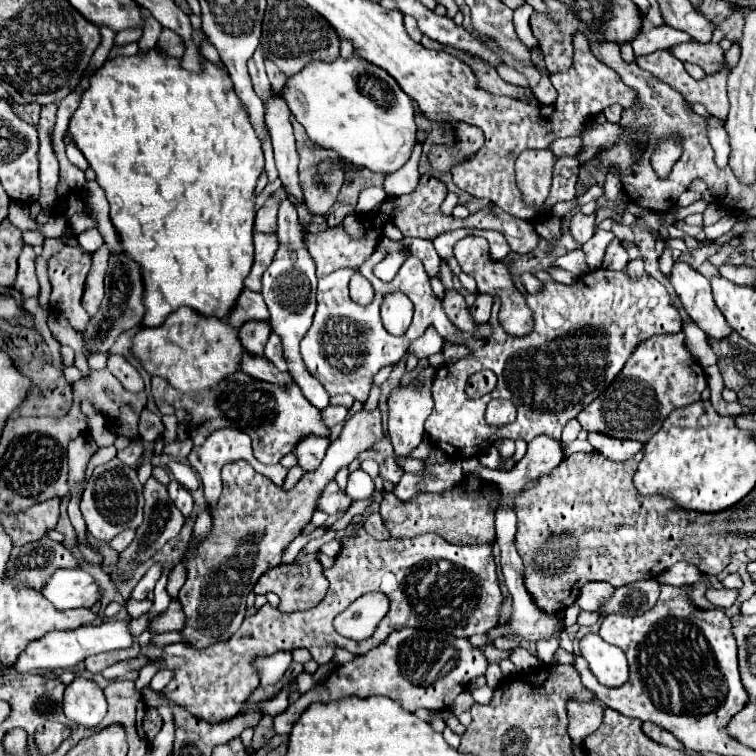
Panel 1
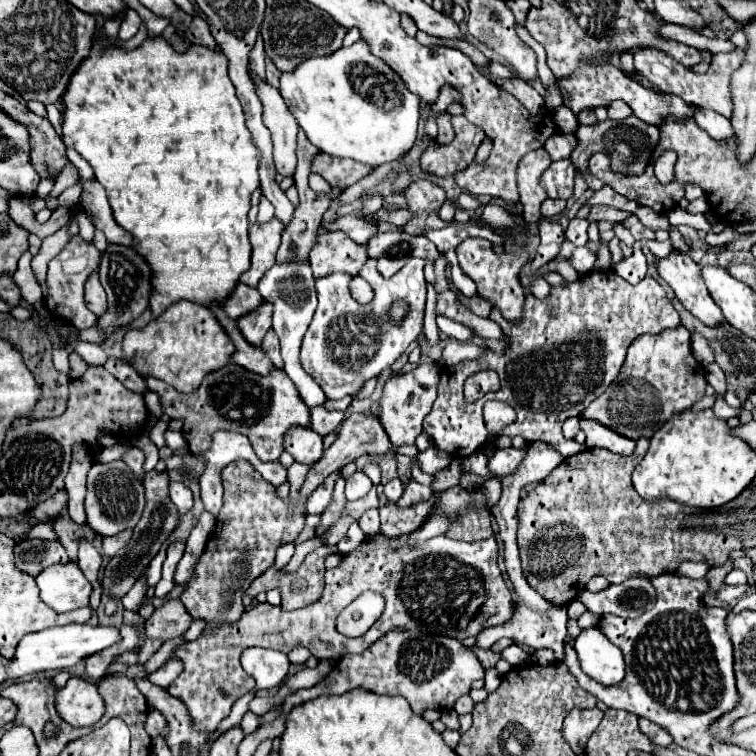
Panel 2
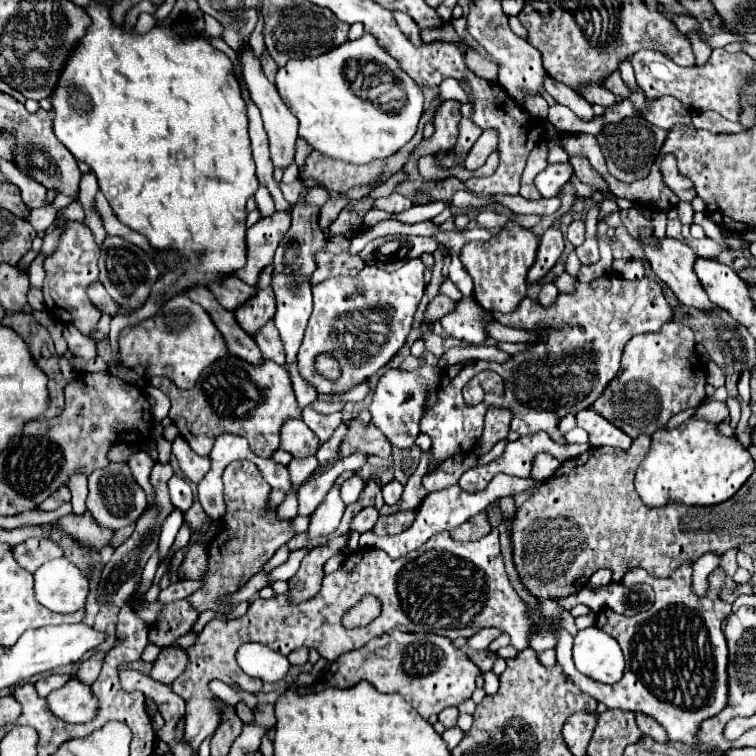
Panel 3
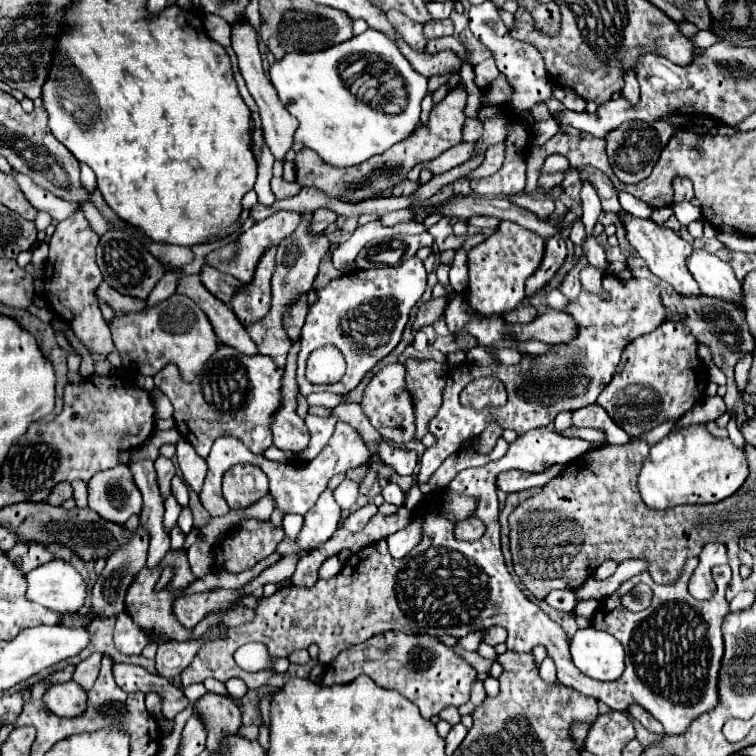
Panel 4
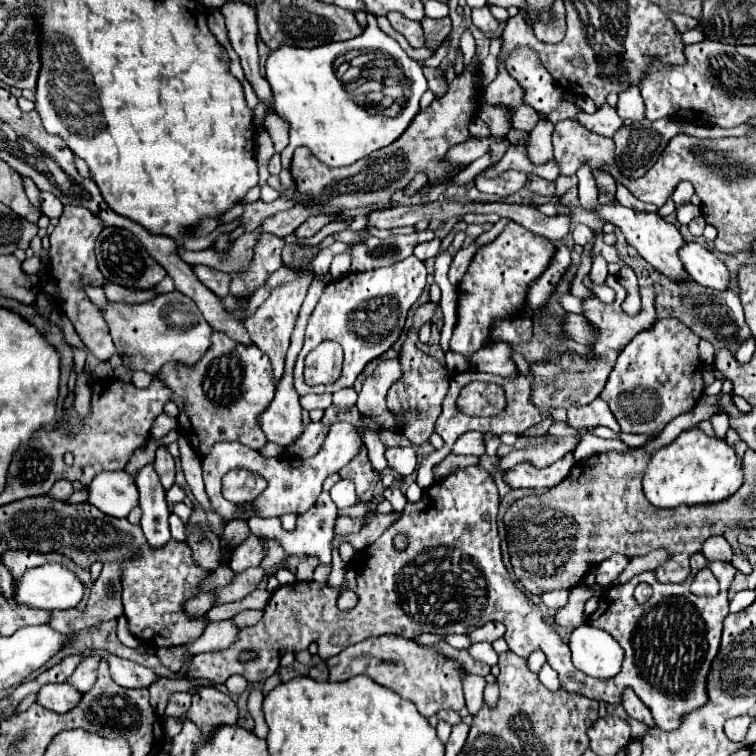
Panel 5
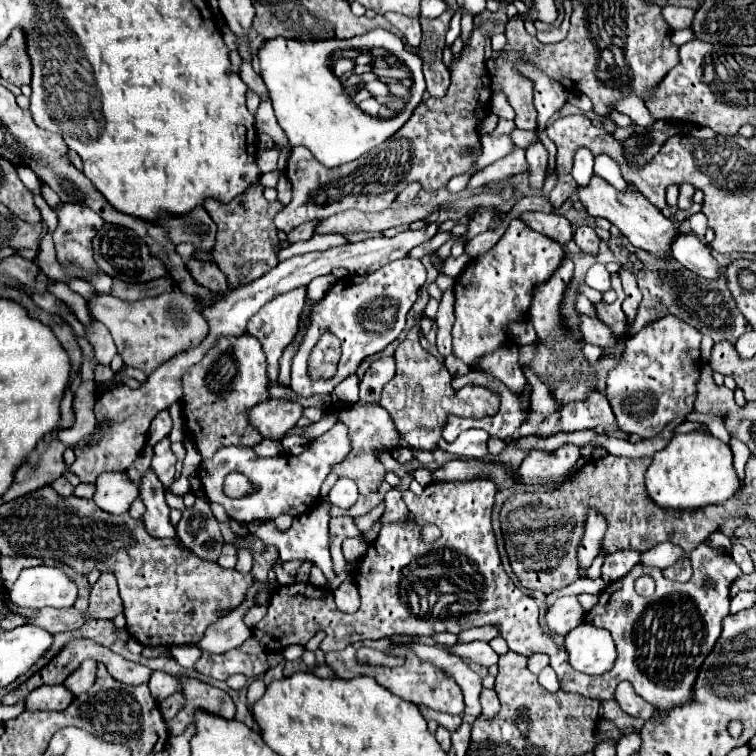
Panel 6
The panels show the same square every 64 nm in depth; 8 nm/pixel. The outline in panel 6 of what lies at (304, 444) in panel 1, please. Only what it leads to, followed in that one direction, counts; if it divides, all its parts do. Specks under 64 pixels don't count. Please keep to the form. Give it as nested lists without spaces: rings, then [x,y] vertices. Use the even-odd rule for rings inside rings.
[[[264,400],[248,408],[248,422],[264,436],[280,440],[302,416],[302,406],[290,400]]]

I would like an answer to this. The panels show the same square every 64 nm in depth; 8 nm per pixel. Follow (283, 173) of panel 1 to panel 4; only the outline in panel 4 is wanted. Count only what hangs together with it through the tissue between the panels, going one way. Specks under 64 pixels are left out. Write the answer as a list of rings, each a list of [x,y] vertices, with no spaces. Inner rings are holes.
[[[246,16],[236,18],[236,22],[232,24],[232,48],[234,48],[234,52],[236,52],[242,78],[246,80],[246,86],[248,86],[254,102],[256,102],[258,108],[260,108],[264,138],[266,138],[266,142],[268,142],[274,158],[284,160],[284,154],[292,148],[292,136],[294,136],[294,130],[296,130],[296,118],[292,118],[292,116],[284,110],[284,106],[280,104],[280,100],[278,100],[278,96],[276,96],[276,90],[274,90],[272,82],[270,82],[268,76],[264,74],[262,58],[260,58],[258,42],[256,42],[256,28],[248,22]]]

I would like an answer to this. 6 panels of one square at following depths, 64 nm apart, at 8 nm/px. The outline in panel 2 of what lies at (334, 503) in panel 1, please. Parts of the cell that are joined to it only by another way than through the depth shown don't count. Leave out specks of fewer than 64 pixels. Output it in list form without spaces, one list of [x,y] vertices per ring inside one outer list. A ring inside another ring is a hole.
[[[340,470],[332,472],[332,474],[324,480],[324,484],[320,484],[320,486],[308,496],[308,500],[306,500],[306,512],[308,512],[308,514],[320,514],[320,512],[328,506],[328,500],[332,500],[332,488],[334,488],[334,482],[336,482],[338,476],[340,476]]]

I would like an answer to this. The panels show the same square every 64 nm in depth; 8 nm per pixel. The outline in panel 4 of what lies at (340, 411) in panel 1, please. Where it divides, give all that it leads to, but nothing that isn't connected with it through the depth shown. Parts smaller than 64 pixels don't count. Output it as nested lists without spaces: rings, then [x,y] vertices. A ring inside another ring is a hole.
[[[306,416],[306,426],[310,430],[310,442],[304,450],[296,452],[294,458],[300,460],[300,462],[306,462],[306,460],[312,460],[320,450],[322,446],[328,442],[328,438],[332,436],[334,432],[334,424],[338,422],[334,416],[326,416],[326,418],[316,418],[316,416]]]

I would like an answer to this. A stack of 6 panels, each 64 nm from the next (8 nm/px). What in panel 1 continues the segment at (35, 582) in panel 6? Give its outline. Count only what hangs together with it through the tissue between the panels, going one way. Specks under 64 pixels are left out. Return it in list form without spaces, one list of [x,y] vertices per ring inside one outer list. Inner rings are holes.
[[[82,566],[68,570],[58,568],[44,582],[42,594],[58,610],[90,608],[94,602],[100,600],[100,588],[96,580],[86,570],[82,570]]]

